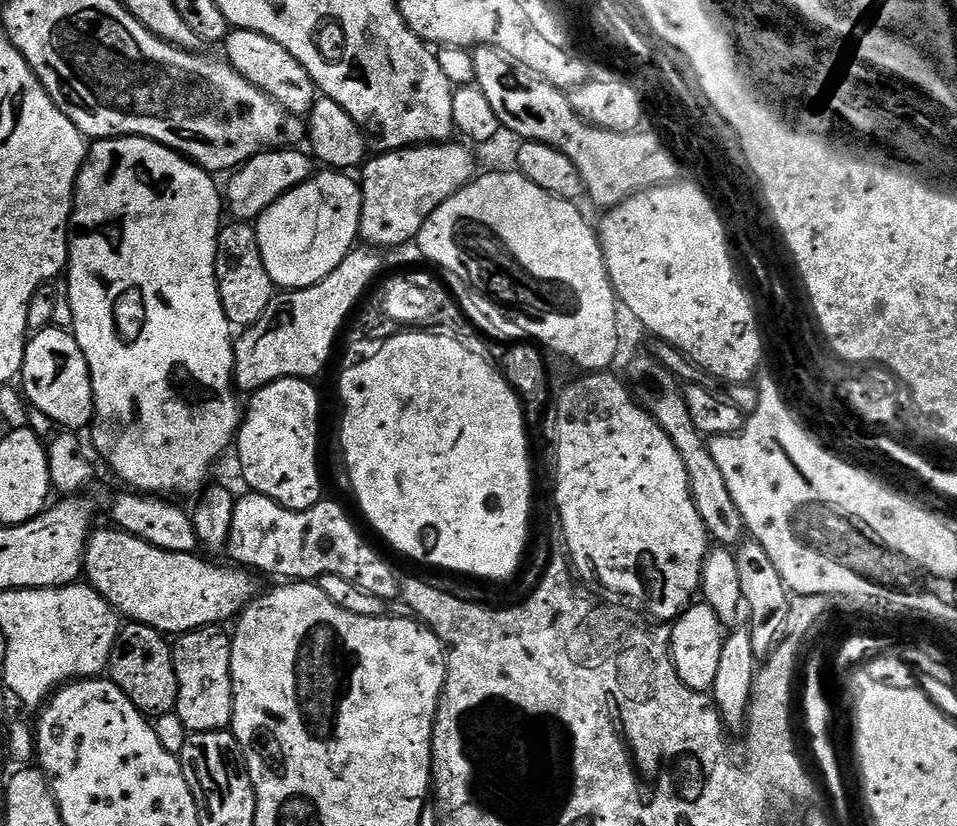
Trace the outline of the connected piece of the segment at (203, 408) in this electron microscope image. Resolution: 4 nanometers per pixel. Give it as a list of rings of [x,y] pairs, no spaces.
[[[121,136],[119,138],[109,138],[106,140],[97,140],[91,145],[89,154],[84,160],[82,170],[76,179],[76,197],[72,199],[72,219],[68,225],[68,267],[66,277],[68,276],[68,308],[72,311],[72,324],[70,331],[75,336],[78,346],[82,346],[82,354],[86,354],[86,362],[90,366],[92,375],[92,389],[94,390],[94,414],[90,425],[92,432],[92,444],[96,447],[96,452],[112,467],[112,472],[120,480],[125,480],[129,484],[129,489],[135,490],[140,494],[171,494],[176,496],[195,497],[209,483],[208,475],[212,472],[212,463],[223,454],[224,451],[233,447],[236,434],[240,430],[240,421],[242,419],[242,400],[238,395],[238,389],[234,383],[232,371],[234,370],[234,325],[226,318],[222,310],[222,302],[218,294],[218,282],[216,281],[216,247],[222,227],[220,220],[220,202],[222,206],[222,192],[216,189],[216,184],[211,175],[205,172],[199,164],[192,163],[186,156],[175,152],[173,148],[167,148],[161,144],[155,144],[152,140],[145,140],[143,136]]]

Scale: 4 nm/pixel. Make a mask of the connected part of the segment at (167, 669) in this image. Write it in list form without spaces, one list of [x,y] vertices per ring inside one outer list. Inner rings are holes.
[[[125,623],[114,638],[106,669],[107,679],[114,681],[122,694],[134,702],[136,709],[149,718],[165,716],[175,709],[178,702],[178,678],[174,674],[172,644],[164,640],[167,640],[165,633],[150,626]]]

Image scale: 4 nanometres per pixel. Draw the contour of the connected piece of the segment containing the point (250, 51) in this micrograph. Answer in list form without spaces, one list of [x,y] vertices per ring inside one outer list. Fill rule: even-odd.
[[[237,28],[229,31],[222,41],[223,59],[242,78],[246,78],[255,88],[262,89],[272,100],[277,100],[281,108],[288,109],[293,114],[304,114],[311,109],[318,96],[316,84],[306,74],[306,70],[290,54],[290,50],[278,46],[274,38],[266,38],[266,34],[258,34],[254,30]]]

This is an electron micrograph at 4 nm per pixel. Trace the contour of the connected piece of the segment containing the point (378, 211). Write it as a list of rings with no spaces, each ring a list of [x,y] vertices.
[[[433,142],[400,148],[397,152],[382,152],[363,165],[364,180],[359,181],[362,194],[359,239],[365,245],[385,244],[396,248],[411,240],[413,243],[420,235],[424,220],[477,175],[477,157],[473,153],[471,156],[463,143],[456,143]]]

